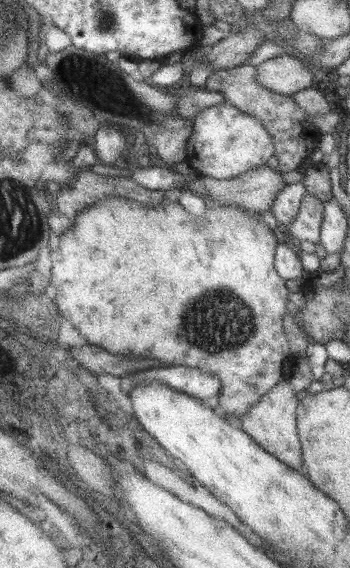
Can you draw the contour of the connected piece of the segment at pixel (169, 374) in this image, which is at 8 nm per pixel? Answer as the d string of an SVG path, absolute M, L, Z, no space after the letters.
M165 366L139 370L130 376L121 378L119 387L122 392L129 394L131 387L139 383L149 383L149 381L163 383L177 392L199 400L209 400L217 396L219 392L217 376L197 370L197 368L187 368L187 366Z

